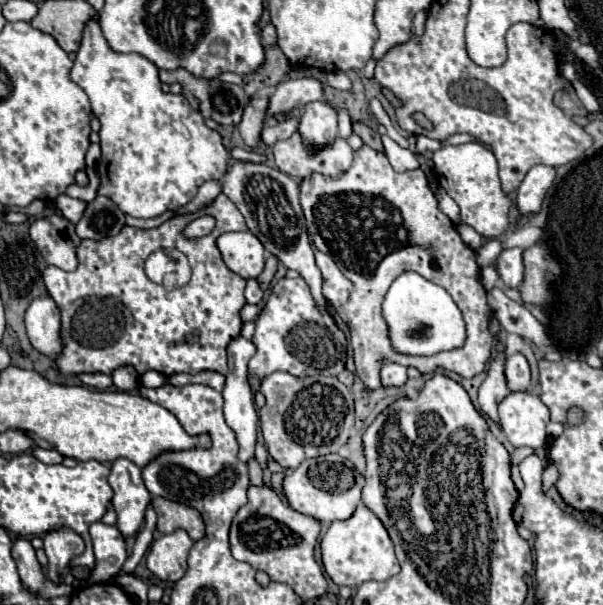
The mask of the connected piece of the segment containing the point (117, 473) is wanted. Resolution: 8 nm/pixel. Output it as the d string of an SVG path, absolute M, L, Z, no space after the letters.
M120 458L112 464L108 484L114 490L114 510L118 514L116 528L124 538L136 536L142 522L144 510L150 502L150 492L144 486L140 468L128 458Z

